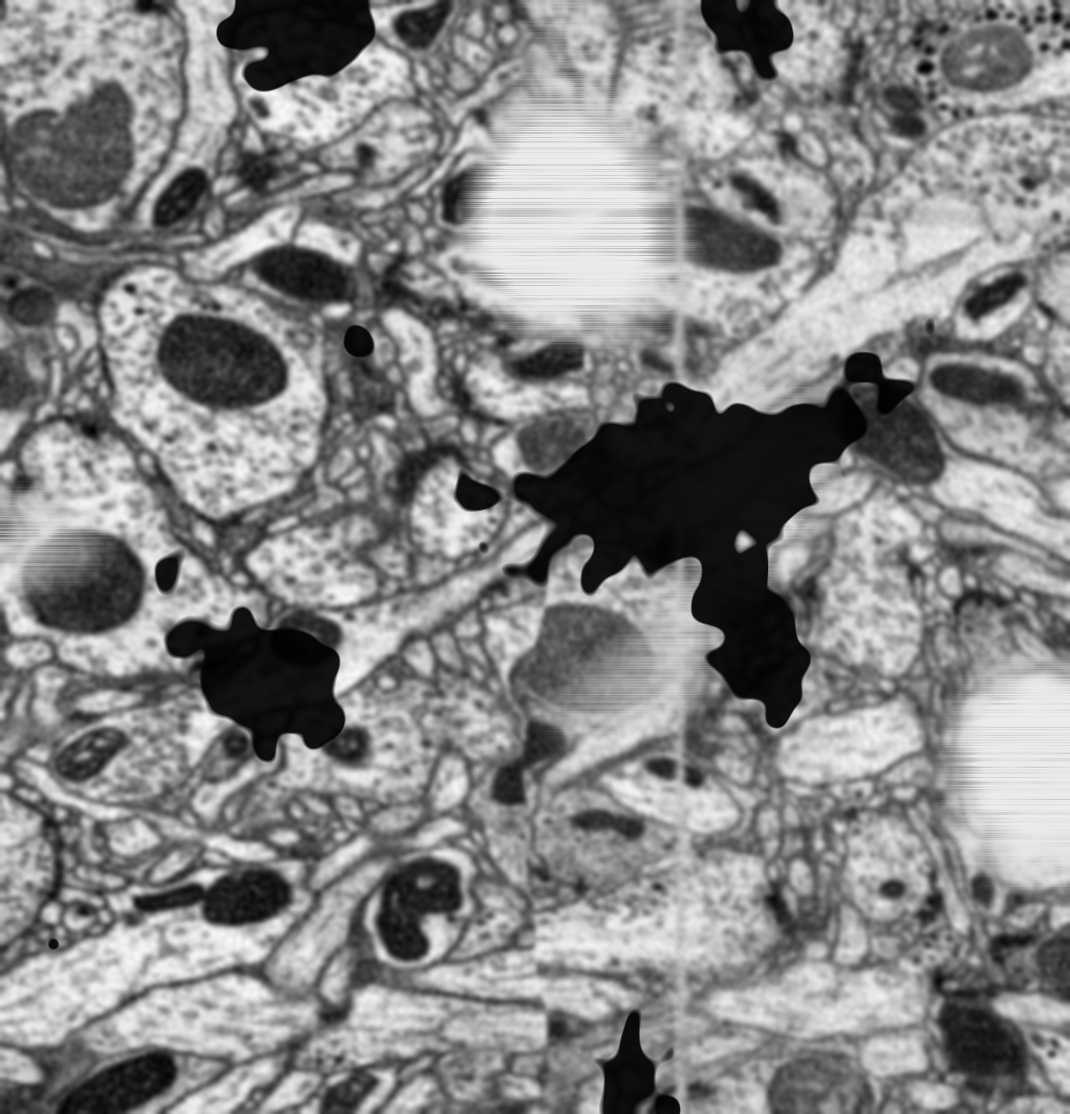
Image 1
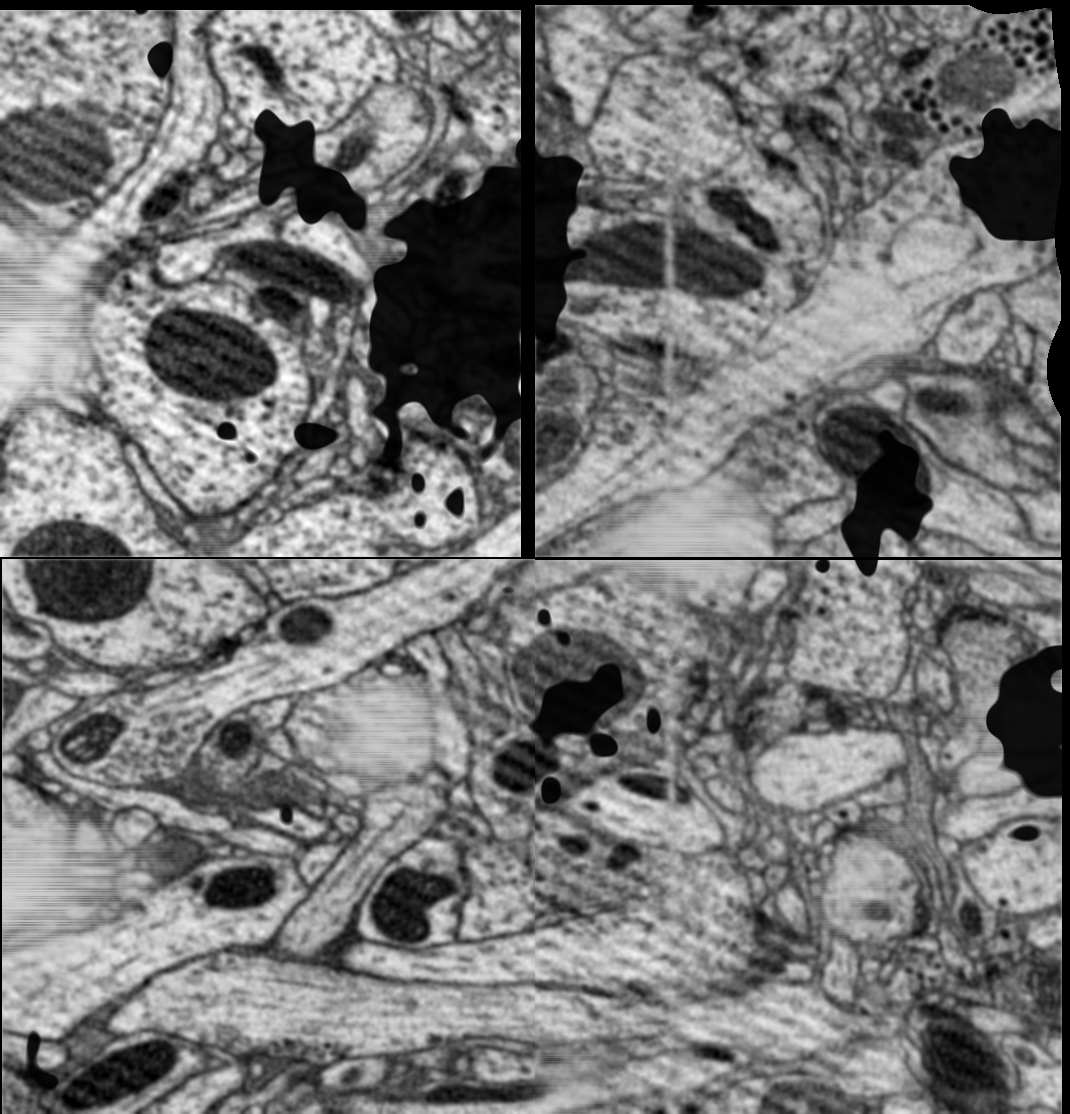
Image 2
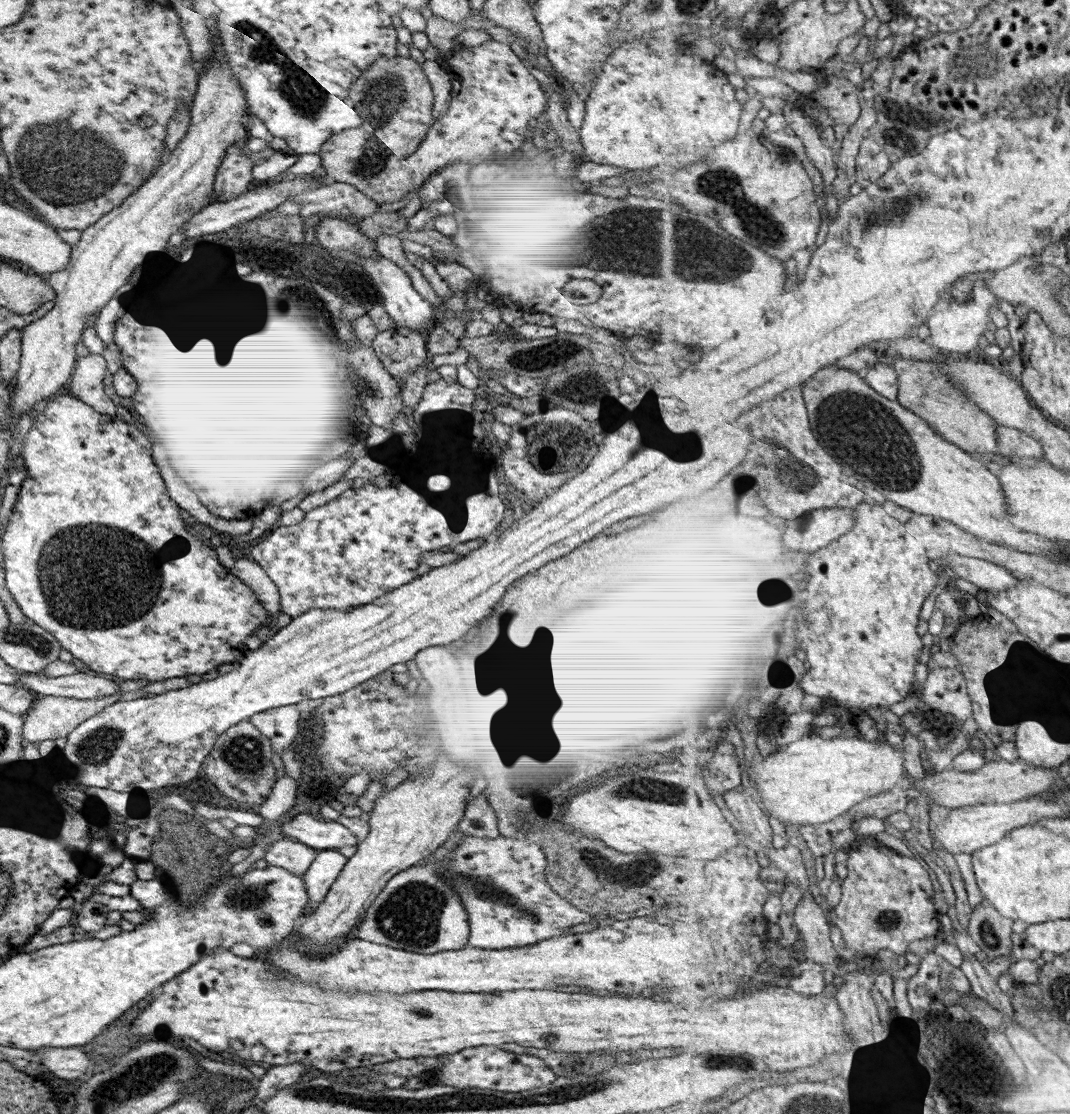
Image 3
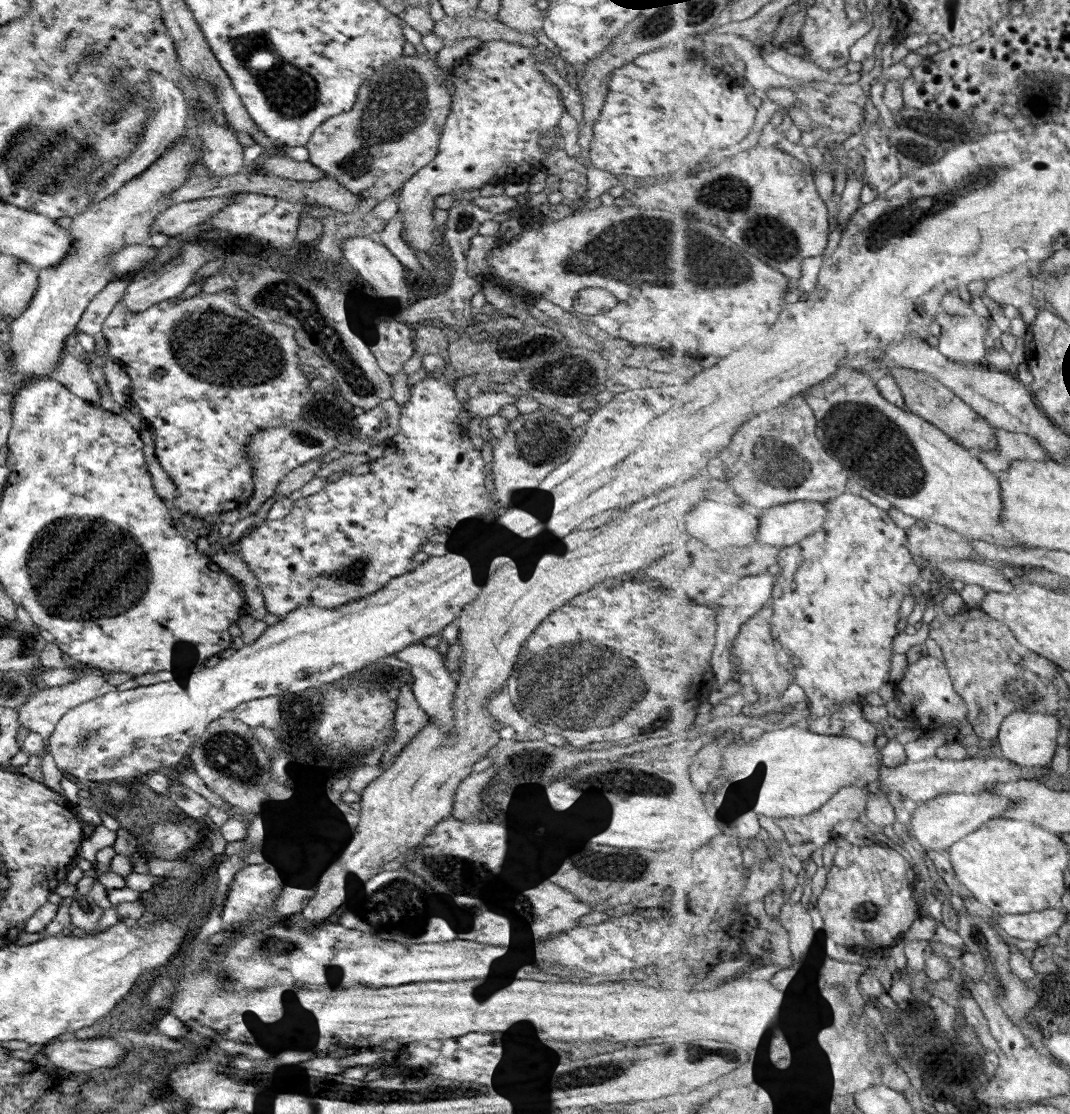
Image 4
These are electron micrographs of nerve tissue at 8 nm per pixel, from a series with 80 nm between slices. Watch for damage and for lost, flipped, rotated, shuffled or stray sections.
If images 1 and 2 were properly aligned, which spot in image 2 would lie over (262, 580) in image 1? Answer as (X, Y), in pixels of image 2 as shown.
(265, 565)

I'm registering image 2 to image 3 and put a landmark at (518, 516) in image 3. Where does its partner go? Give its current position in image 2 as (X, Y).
(492, 516)

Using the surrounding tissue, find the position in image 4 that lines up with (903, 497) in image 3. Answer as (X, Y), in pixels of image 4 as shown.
(915, 506)

